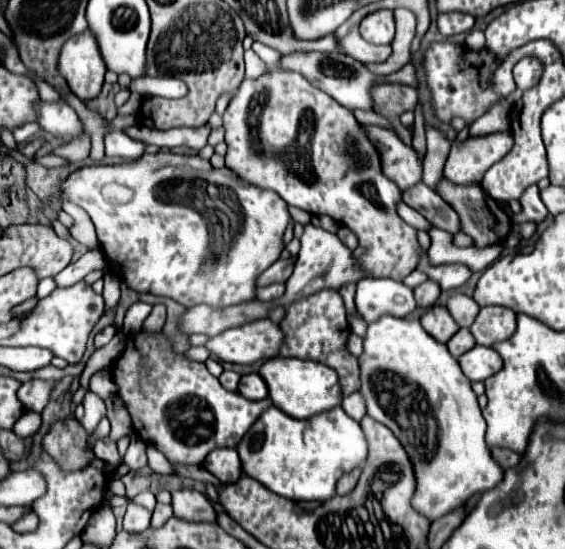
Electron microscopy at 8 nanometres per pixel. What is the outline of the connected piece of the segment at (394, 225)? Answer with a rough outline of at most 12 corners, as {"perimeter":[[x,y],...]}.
{"perimeter":[[280,54],[224,112],[226,166],[348,226],[372,278],[418,266],[348,108]]}

